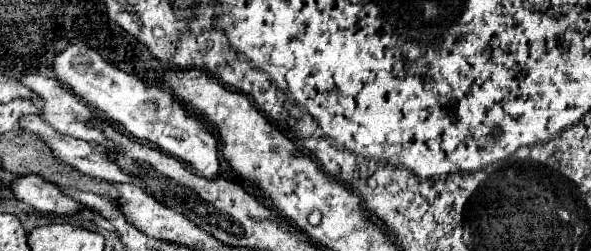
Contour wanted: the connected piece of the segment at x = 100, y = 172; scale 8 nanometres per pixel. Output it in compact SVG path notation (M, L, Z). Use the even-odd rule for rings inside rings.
M23 115L23 117L19 117L19 127L23 131L35 133L43 143L47 143L47 147L51 147L51 151L59 157L61 163L69 163L69 167L75 167L85 175L91 175L91 177L97 177L97 179L105 179L105 181L111 181L111 183L137 183L133 177L121 173L121 169L113 161L107 159L107 149L105 147L95 147L95 145L91 145L87 141L75 139L75 137L69 137L69 135L61 135L53 127L49 127L43 119L39 119L39 115Z

